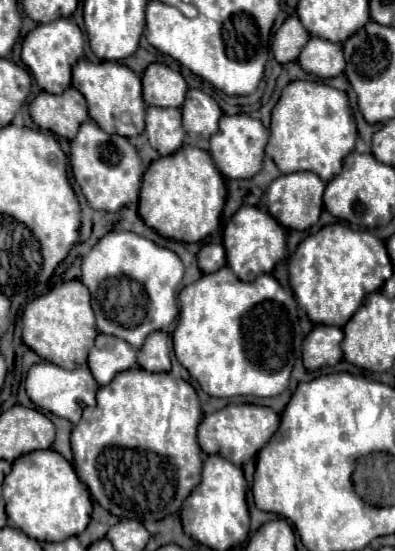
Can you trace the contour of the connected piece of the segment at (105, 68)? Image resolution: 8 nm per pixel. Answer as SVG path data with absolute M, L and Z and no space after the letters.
M82 58L72 68L72 86L84 94L88 102L90 118L96 124L100 124L104 132L120 132L122 136L134 138L144 130L146 104L142 100L142 82L140 82L140 76L134 74L128 66L120 62L94 64Z

